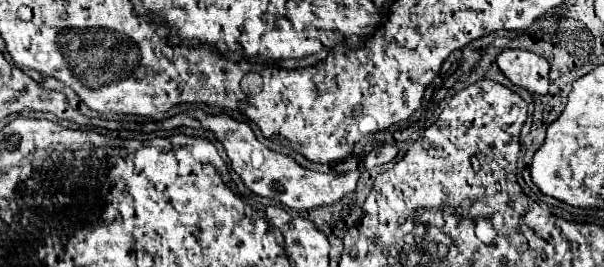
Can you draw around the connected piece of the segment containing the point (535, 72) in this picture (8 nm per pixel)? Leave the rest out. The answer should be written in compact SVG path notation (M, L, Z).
M504 49L496 57L496 63L500 71L516 87L528 89L530 93L538 93L538 95L548 93L550 65L542 55L536 55L532 51L522 51L522 49Z

